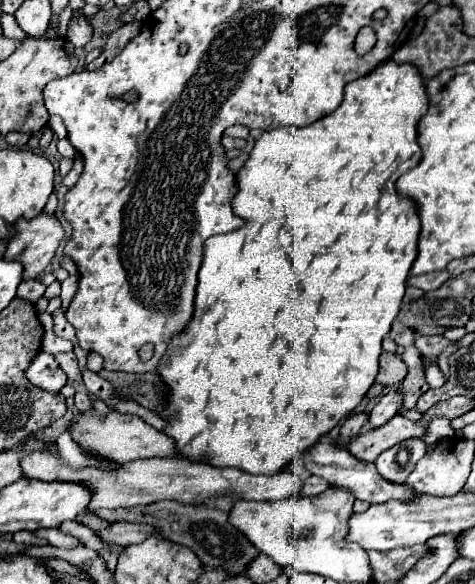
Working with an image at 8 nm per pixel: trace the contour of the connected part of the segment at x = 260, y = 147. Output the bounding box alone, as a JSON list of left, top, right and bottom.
[160,60,428,474]

